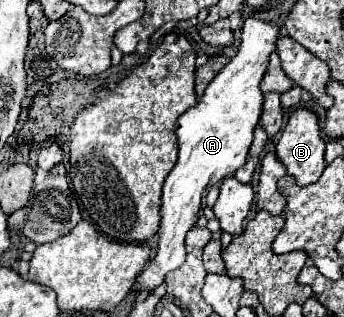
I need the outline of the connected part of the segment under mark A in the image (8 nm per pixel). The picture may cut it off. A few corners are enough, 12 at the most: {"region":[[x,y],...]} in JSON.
{"region":[[247,18],[235,58],[177,120],[153,292],[185,262],[207,190],[245,164],[279,28]]}

